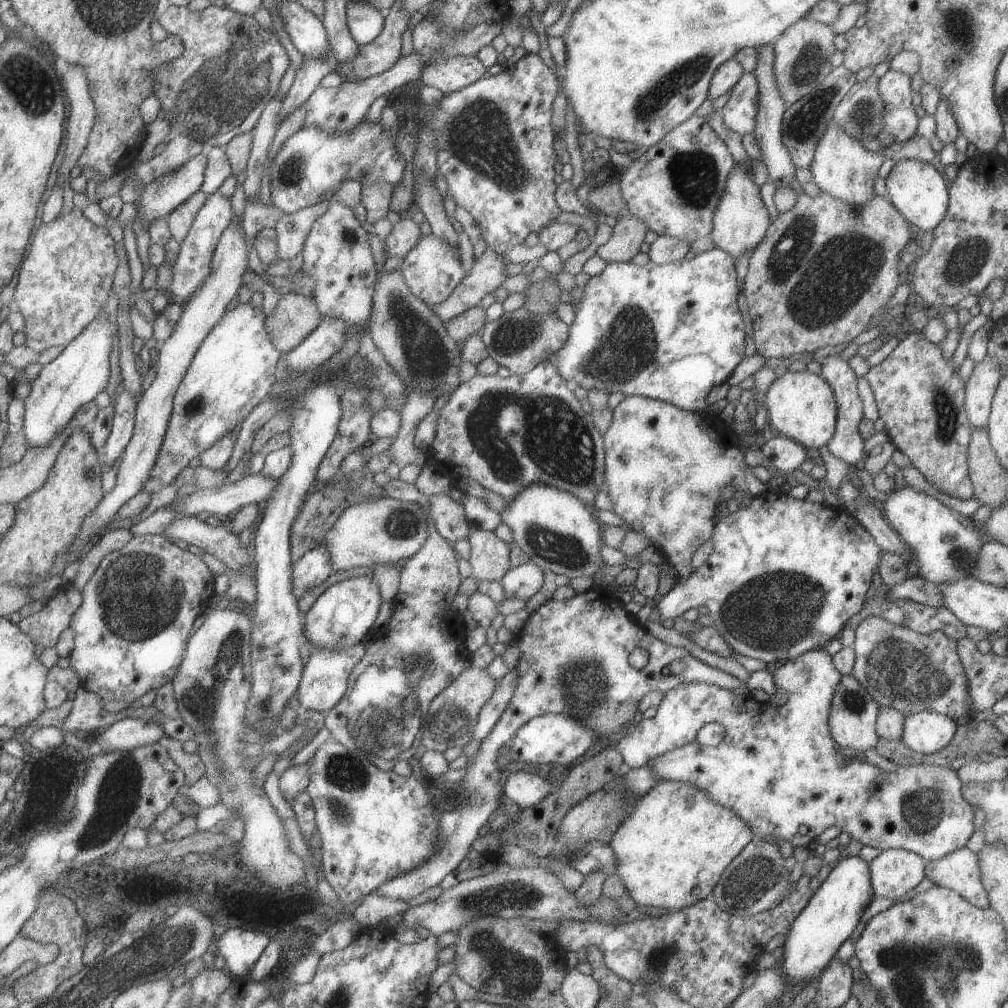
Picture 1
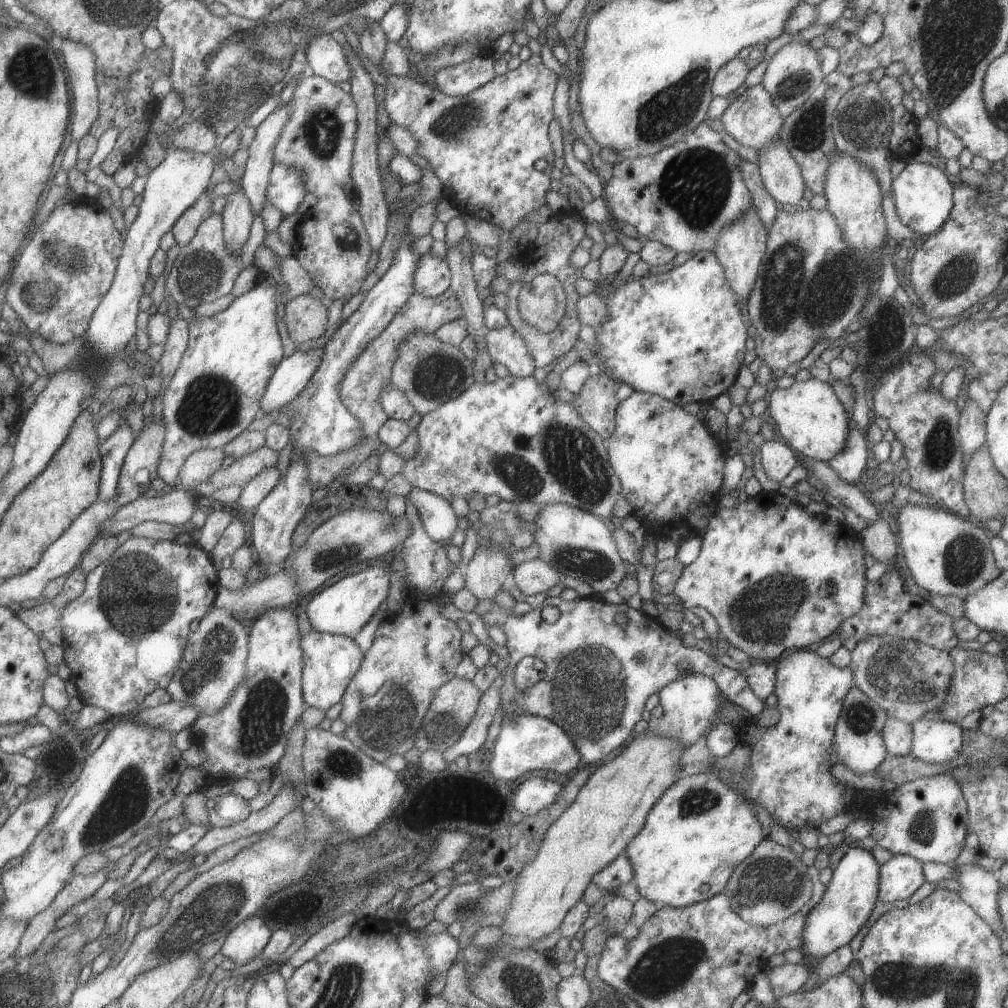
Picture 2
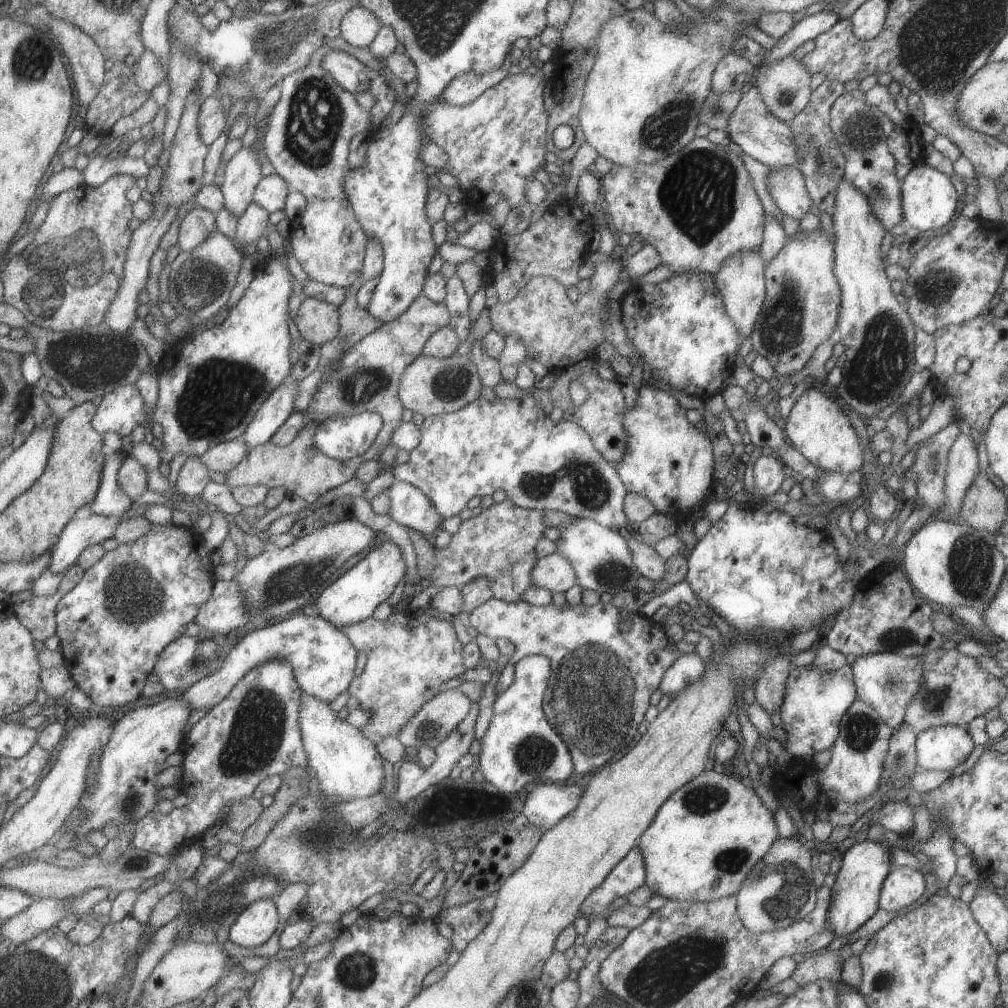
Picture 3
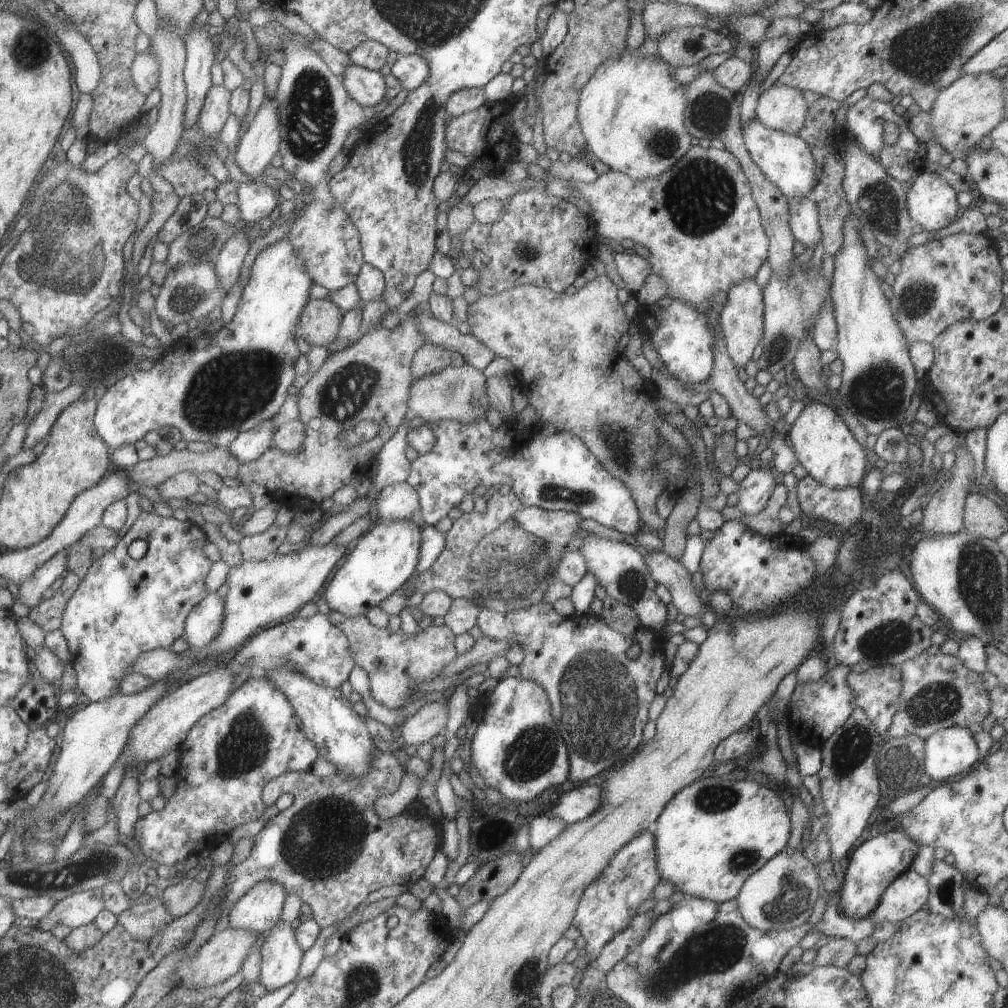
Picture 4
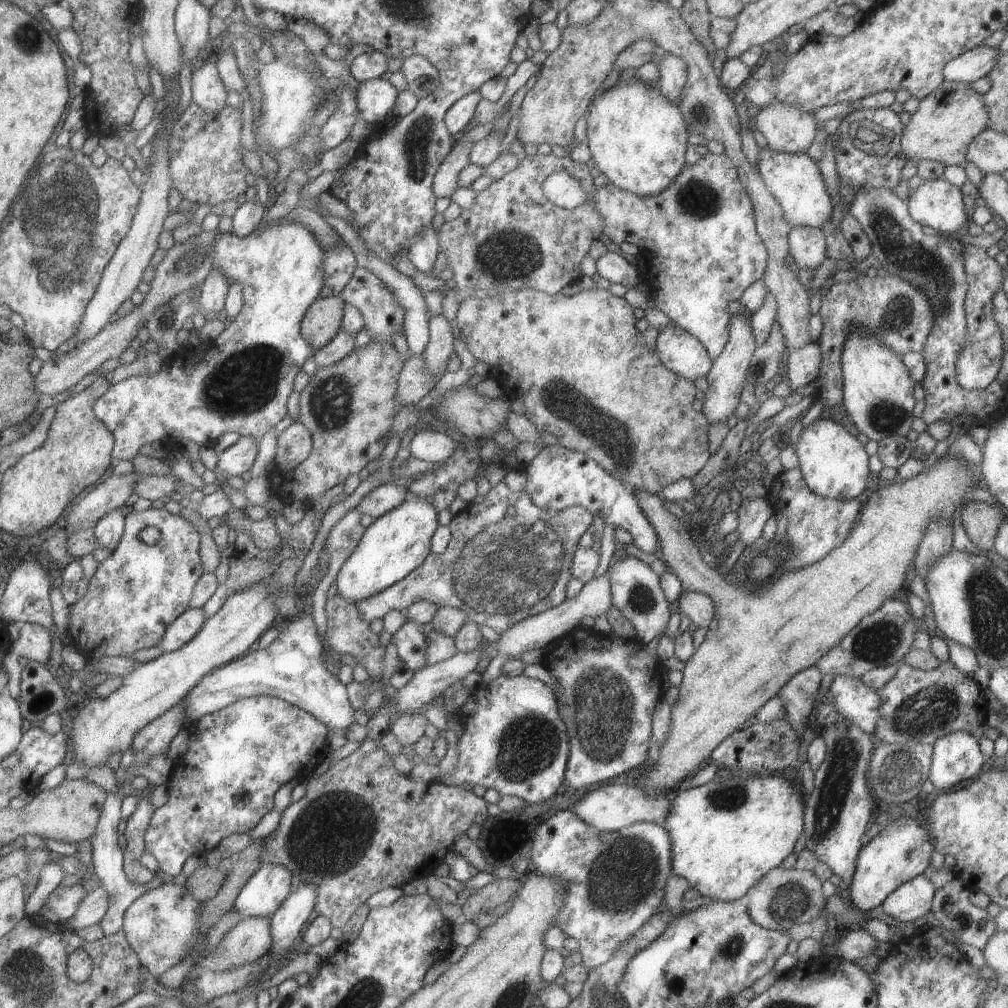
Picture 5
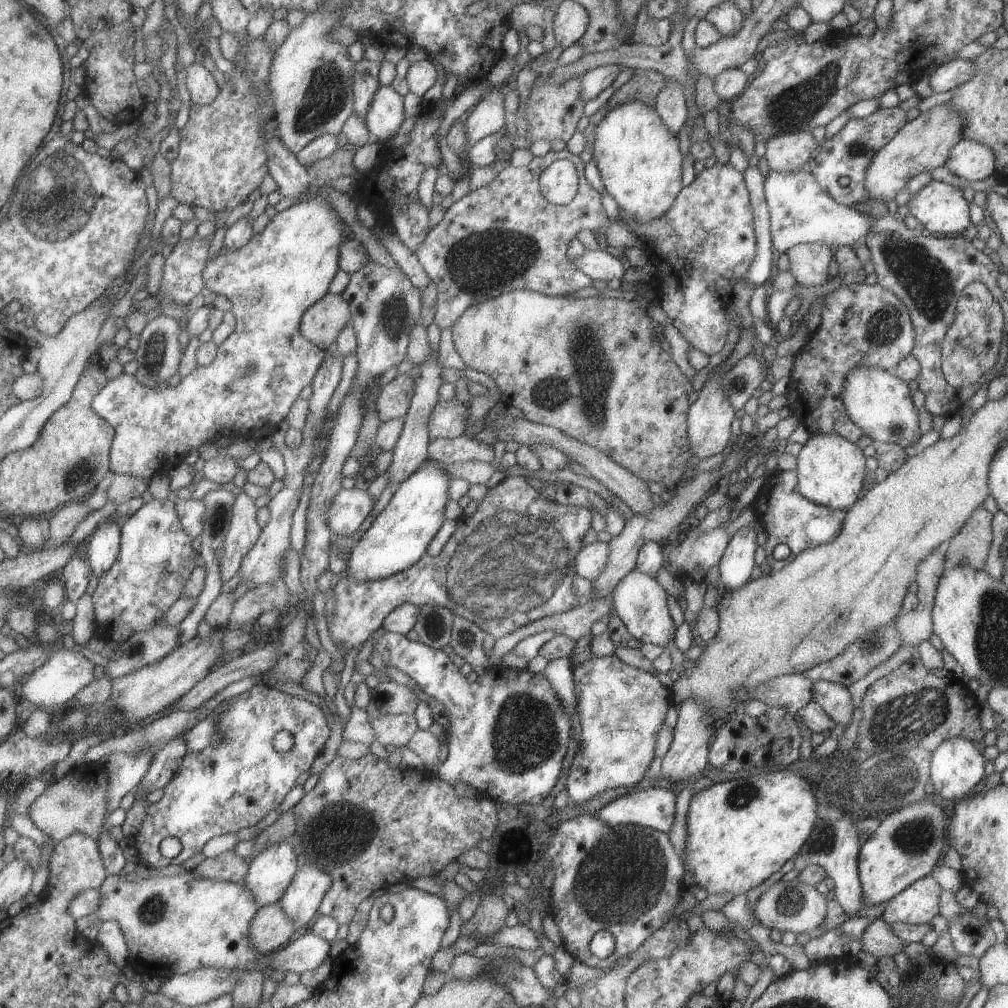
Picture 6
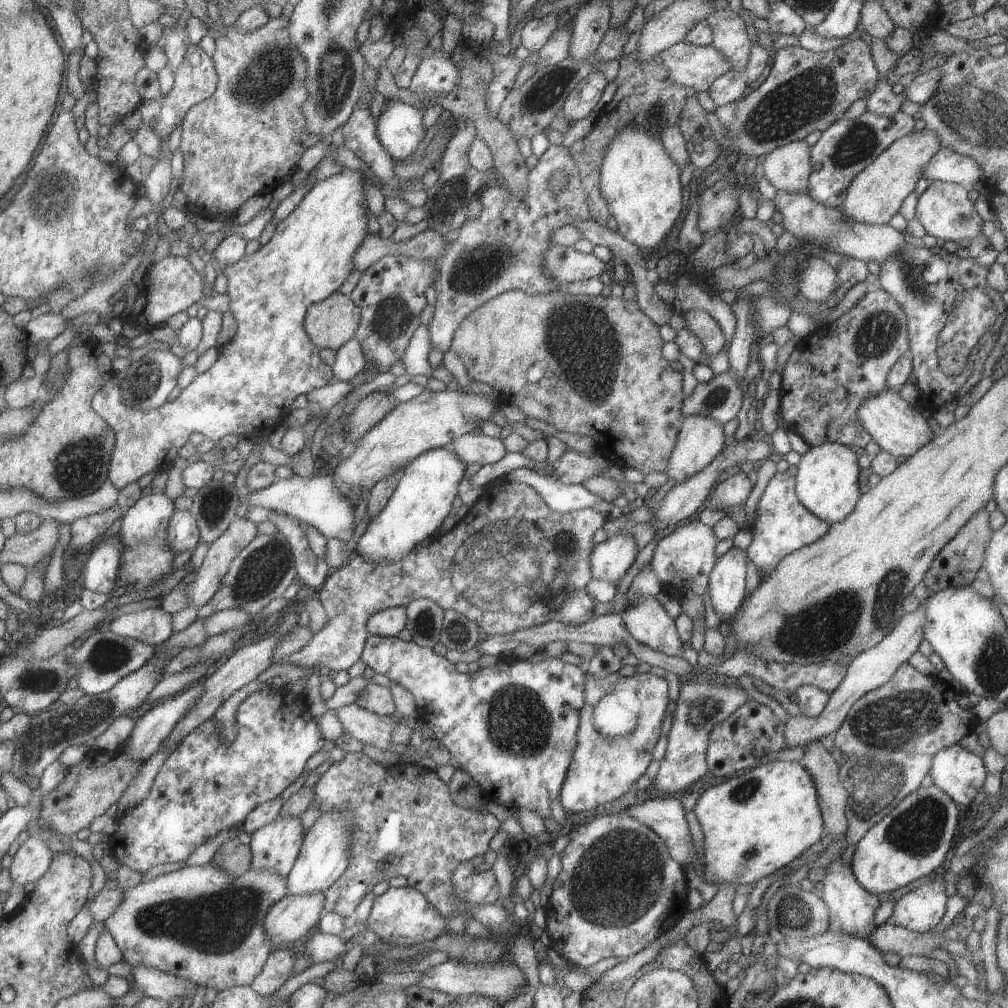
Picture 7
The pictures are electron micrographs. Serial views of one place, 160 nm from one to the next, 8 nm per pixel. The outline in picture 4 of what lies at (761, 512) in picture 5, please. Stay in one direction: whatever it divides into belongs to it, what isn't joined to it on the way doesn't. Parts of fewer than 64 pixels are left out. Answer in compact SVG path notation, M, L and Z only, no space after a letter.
M759 467L751 469L741 482L737 483L737 508L746 515L759 513L778 481L774 470Z

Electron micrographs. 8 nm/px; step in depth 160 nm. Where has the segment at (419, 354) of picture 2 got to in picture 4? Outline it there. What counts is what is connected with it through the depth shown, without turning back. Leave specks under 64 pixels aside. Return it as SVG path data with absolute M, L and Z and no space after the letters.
M465 362L459 366L451 364L440 371L412 379L408 388L406 405L407 410L403 419L408 422L412 418L421 417L428 424L435 419L451 419L468 423L483 417L489 406L486 395L486 376L473 365Z

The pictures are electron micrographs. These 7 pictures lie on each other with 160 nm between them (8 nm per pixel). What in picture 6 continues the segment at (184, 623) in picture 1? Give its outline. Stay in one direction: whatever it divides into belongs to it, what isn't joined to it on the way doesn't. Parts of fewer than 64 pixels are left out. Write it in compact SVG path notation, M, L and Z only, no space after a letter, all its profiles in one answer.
M153 499L120 521L119 552L111 566L98 578L90 595L94 610L93 637L109 641L112 632L119 630L119 627L126 627L131 634L147 630L164 618L167 609L182 594L183 587L187 584L191 571L197 566L200 556L198 551L191 547L192 538L182 529L174 505L167 499Z

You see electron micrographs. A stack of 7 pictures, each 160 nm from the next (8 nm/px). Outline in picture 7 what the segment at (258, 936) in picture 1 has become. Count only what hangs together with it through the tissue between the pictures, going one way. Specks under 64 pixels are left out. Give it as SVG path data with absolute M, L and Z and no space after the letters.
M277 819L250 834L250 851L252 854L250 868L254 871L270 870L280 877L286 878L299 854L302 845L300 819Z

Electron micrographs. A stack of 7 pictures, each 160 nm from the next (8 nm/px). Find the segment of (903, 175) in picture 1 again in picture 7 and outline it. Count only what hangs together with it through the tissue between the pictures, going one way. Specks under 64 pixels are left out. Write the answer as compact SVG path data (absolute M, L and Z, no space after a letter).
M932 181L929 186L918 195L915 212L917 220L922 224L925 234L941 240L969 239L968 256L974 258L981 266L988 267L996 262L996 251L991 247L987 237L981 232L983 221L973 209L973 203L967 198L969 189L955 183Z

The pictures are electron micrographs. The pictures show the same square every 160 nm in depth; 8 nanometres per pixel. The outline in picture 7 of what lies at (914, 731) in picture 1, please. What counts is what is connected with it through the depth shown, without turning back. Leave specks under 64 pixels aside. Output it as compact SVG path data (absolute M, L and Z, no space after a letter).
M959 744L939 749L931 757L929 774L955 804L971 804L988 775L982 758Z

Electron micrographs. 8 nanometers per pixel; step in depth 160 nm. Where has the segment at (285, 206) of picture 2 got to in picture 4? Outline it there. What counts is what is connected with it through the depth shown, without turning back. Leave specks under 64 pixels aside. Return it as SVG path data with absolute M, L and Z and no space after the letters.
M241 183L237 185L236 192L239 220L248 223L257 223L259 219L268 217L277 204L277 192L265 183Z

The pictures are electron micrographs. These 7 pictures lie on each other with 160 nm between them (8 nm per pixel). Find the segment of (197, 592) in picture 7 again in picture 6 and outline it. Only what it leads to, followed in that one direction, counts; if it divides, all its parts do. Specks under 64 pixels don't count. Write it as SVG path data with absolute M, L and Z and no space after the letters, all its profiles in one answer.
M247 493L235 495L232 504L230 527L222 542L223 552L219 557L222 582L229 580L240 569L242 558L255 544L261 528L255 521L253 499Z

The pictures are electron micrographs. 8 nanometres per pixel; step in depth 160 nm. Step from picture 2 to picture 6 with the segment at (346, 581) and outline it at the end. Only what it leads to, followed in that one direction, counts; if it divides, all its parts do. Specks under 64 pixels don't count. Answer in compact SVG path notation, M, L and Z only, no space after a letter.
M425 460L429 464L403 479L388 504L363 532L347 557L343 574L358 583L376 581L414 565L427 550L431 537L445 520L443 511L447 497L447 484L451 479L443 474L442 464Z

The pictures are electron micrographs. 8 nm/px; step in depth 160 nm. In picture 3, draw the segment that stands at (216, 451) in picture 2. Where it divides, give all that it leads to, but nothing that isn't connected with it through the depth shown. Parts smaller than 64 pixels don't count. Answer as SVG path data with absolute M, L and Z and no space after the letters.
M188 455L177 473L174 488L179 494L199 496L210 481L209 475L210 472L198 456Z

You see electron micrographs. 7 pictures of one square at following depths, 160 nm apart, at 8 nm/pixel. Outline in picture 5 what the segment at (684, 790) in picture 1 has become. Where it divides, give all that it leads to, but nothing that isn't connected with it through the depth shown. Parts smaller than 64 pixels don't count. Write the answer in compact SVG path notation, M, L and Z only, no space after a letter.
M759 774L747 778L732 777L707 782L684 792L675 791L669 814L661 825L671 842L671 870L685 878L700 896L727 902L739 899L769 870L780 866L791 854L794 844L804 832L803 793L791 781L775 774Z

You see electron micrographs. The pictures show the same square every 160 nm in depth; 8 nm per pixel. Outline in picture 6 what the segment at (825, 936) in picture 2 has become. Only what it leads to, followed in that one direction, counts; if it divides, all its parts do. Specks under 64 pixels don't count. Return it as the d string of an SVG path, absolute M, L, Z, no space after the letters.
M931 796L906 804L897 808L892 813L886 812L885 818L875 828L858 852L858 879L861 887L861 898L864 907L881 904L899 894L914 880L929 875L931 869L941 861L941 856L947 844L948 818L946 812L942 812L937 804L933 804Z

